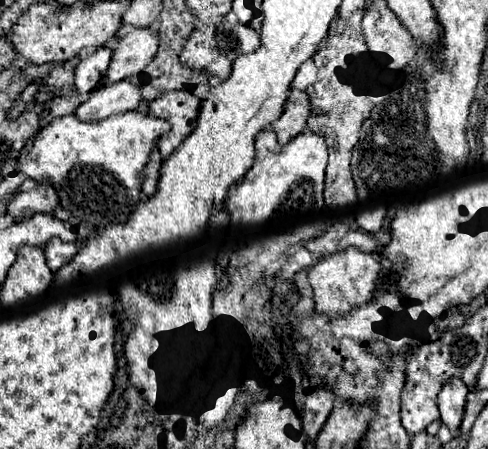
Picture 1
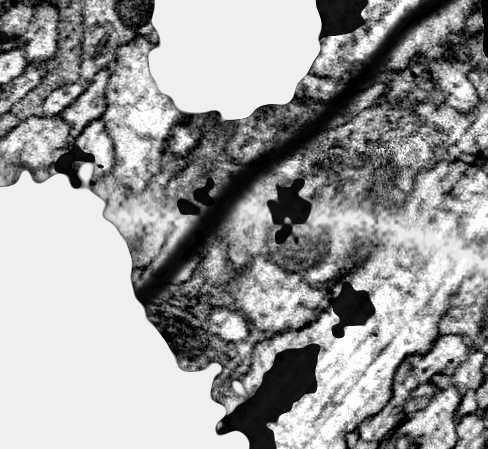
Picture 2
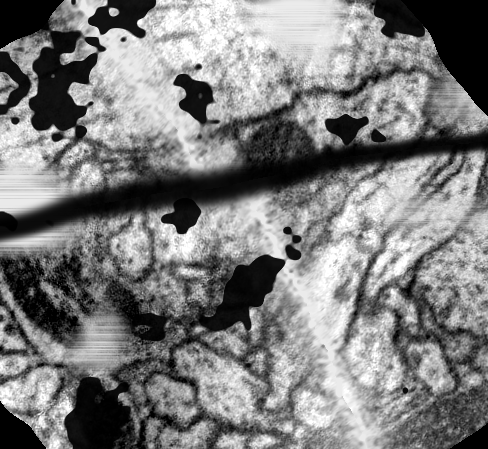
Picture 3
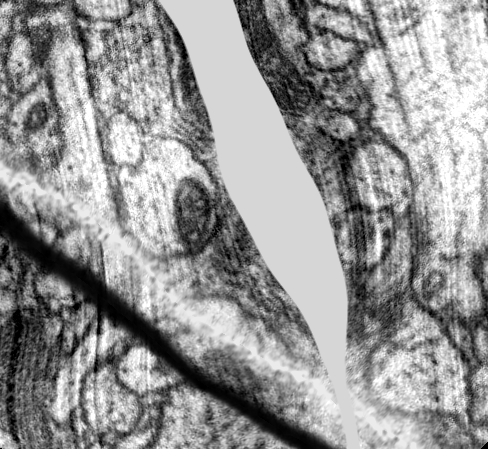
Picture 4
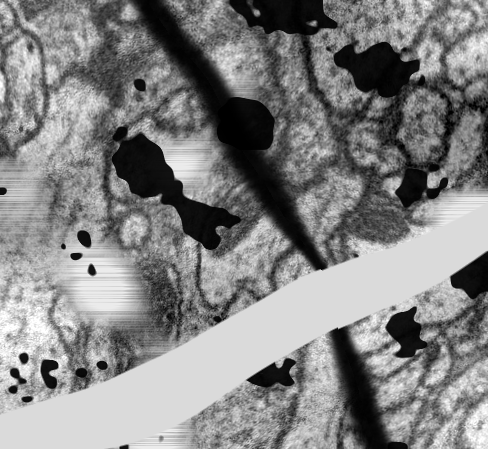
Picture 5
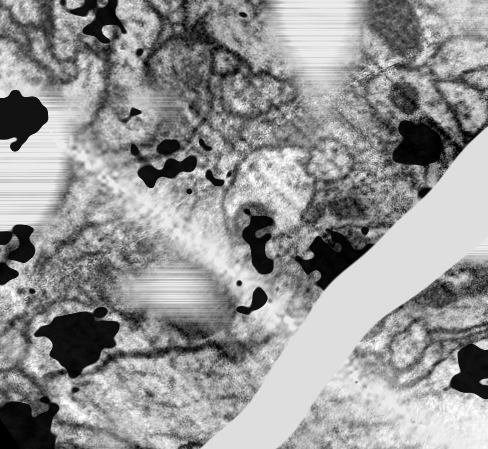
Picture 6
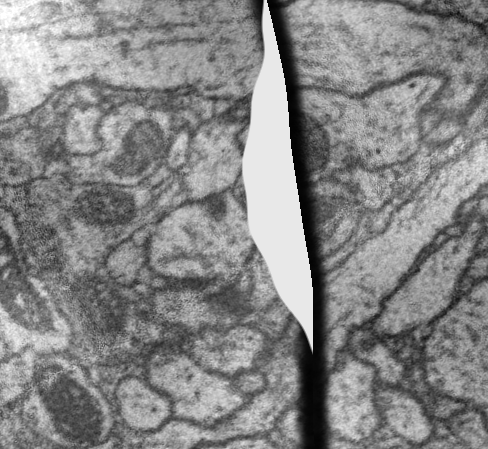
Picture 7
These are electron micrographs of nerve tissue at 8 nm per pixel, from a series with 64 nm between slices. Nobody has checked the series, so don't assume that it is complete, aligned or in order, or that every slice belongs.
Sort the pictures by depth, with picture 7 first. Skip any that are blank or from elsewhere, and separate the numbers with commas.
7, 3, 6, 2, 4, 5, 1

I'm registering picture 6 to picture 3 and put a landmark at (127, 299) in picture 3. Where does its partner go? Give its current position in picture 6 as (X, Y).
(342, 123)

